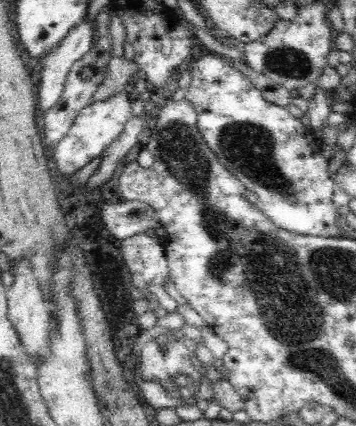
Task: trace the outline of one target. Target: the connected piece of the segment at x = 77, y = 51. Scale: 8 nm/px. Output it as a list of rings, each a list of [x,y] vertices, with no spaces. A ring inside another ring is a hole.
[[[83,20],[72,28],[62,43],[48,53],[41,70],[39,85],[36,86],[39,117],[54,107],[62,97],[66,77],[74,63],[86,55],[92,46],[93,27]]]

